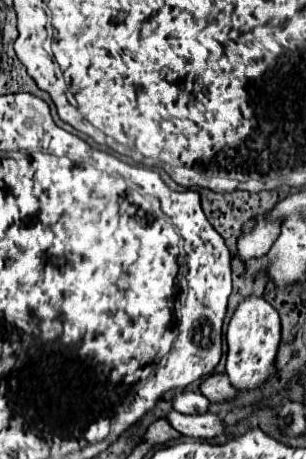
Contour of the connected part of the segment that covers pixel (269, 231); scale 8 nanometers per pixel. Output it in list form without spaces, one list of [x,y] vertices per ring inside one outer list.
[[[259,221],[251,233],[243,233],[237,241],[241,261],[249,257],[265,255],[271,249],[273,241],[277,239],[277,233],[279,233],[279,221],[273,221],[273,223]]]

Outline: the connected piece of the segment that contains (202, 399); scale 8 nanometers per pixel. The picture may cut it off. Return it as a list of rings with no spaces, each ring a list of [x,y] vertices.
[[[185,391],[173,399],[173,409],[185,415],[207,413],[207,407],[209,407],[209,399],[199,391]]]

